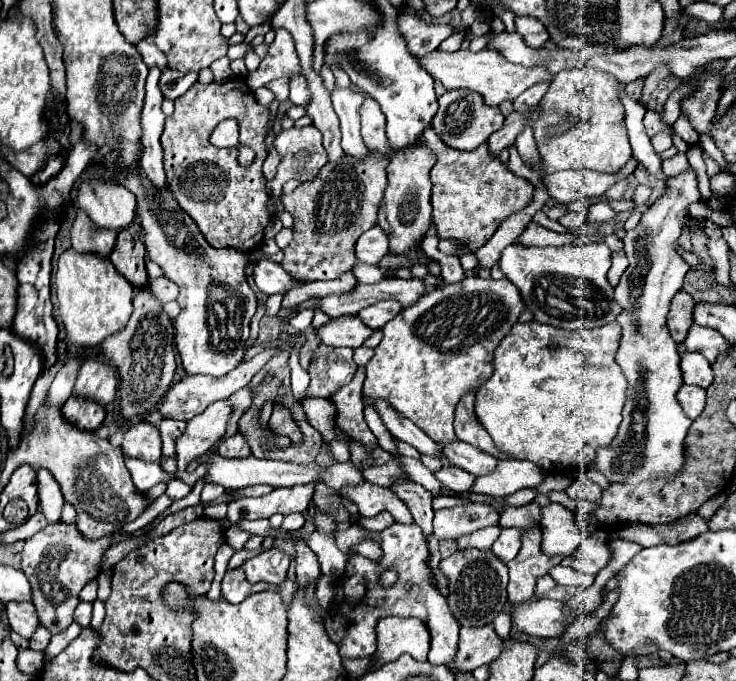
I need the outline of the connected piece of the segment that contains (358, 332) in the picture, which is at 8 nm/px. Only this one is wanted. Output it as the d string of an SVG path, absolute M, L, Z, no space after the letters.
M345 315L339 319L331 319L317 331L317 335L325 345L357 349L373 335L373 331L365 327L365 323L361 323L359 317Z

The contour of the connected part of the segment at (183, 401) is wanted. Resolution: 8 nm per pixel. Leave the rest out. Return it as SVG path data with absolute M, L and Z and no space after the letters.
M267 347L265 351L257 353L257 355L255 355L253 359L249 359L249 361L243 361L237 369L233 369L229 375L219 377L219 379L209 377L209 375L191 375L191 377L183 377L181 381L173 383L173 385L169 387L169 391L165 393L165 397L161 399L161 403L159 403L159 413L161 413L161 417L163 417L163 419L189 421L189 419L193 419L195 415L203 413L211 403L221 401L221 399L229 399L235 391L239 391L241 387L245 387L247 383L251 383L251 379L253 379L253 377L257 375L257 371L273 357L275 351L277 351L277 349Z

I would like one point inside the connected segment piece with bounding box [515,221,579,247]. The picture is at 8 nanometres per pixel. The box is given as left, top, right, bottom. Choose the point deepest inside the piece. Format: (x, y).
(534, 236)

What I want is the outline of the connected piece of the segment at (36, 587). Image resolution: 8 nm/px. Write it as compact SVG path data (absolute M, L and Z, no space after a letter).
M51 523L43 531L35 533L31 539L25 541L21 571L27 575L31 585L31 603L37 609L39 623L57 635L65 631L73 623L73 611L79 605L79 591L99 575L101 557L111 547L111 535L87 541L83 539L73 523Z

